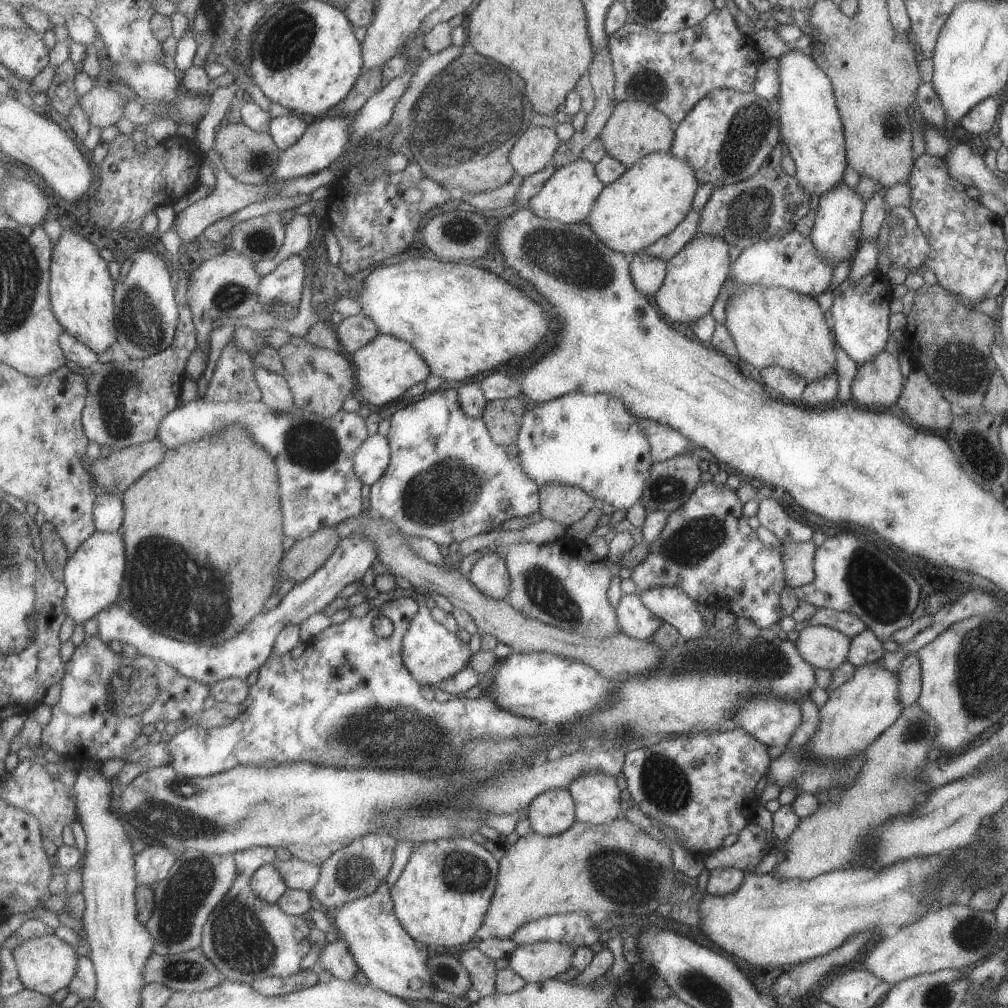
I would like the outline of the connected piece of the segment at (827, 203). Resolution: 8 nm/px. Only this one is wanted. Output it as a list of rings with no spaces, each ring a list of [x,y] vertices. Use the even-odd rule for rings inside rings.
[[[844,181],[820,196],[811,239],[821,255],[834,266],[841,260],[856,260],[855,252],[862,241],[861,220],[864,207],[863,196]]]

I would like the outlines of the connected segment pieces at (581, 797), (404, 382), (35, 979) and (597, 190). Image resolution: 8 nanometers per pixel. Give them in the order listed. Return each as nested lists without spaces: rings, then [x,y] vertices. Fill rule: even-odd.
[[[588,771],[569,786],[577,802],[577,819],[588,824],[611,823],[620,810],[620,788],[616,777]]]
[[[384,332],[351,356],[351,359],[358,370],[357,393],[365,404],[373,408],[383,408],[394,400],[400,400],[410,388],[426,382],[433,373],[428,361],[411,342]]]
[[[57,935],[25,940],[22,946],[15,950],[14,957],[18,964],[20,979],[24,982],[26,988],[44,993],[49,997],[52,997],[58,991],[69,988],[76,975],[79,974],[81,963],[79,949]]]
[[[582,158],[558,169],[544,186],[544,190],[535,196],[528,206],[534,209],[538,216],[545,219],[558,219],[566,224],[586,223],[592,214],[596,199],[605,187],[592,161]]]

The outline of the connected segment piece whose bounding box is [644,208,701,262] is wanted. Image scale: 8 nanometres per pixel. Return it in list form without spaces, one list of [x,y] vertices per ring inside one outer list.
[[[690,209],[686,218],[670,233],[659,238],[654,244],[644,250],[650,256],[661,258],[664,262],[676,256],[684,245],[692,240],[697,234],[698,225],[700,224],[701,211]]]

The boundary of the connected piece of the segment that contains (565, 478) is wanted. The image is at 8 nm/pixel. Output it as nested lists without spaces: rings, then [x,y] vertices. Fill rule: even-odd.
[[[578,391],[547,403],[539,403],[528,412],[518,444],[522,449],[527,471],[541,487],[550,483],[582,487],[593,497],[608,502],[617,510],[628,510],[642,499],[647,480],[650,478],[651,467],[655,463],[651,459],[651,445],[639,427],[639,420],[627,411],[617,397]]]

